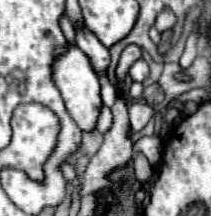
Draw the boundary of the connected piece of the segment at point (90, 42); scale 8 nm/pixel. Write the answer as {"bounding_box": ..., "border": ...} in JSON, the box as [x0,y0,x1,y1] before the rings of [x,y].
{"bounding_box":[76,26,110,74],"border":[[[86,26],[76,28],[76,44],[90,58],[94,70],[98,74],[106,74],[106,68],[108,68],[108,62],[110,62],[110,54],[108,54],[106,46],[94,36],[94,32],[90,32]]]}

